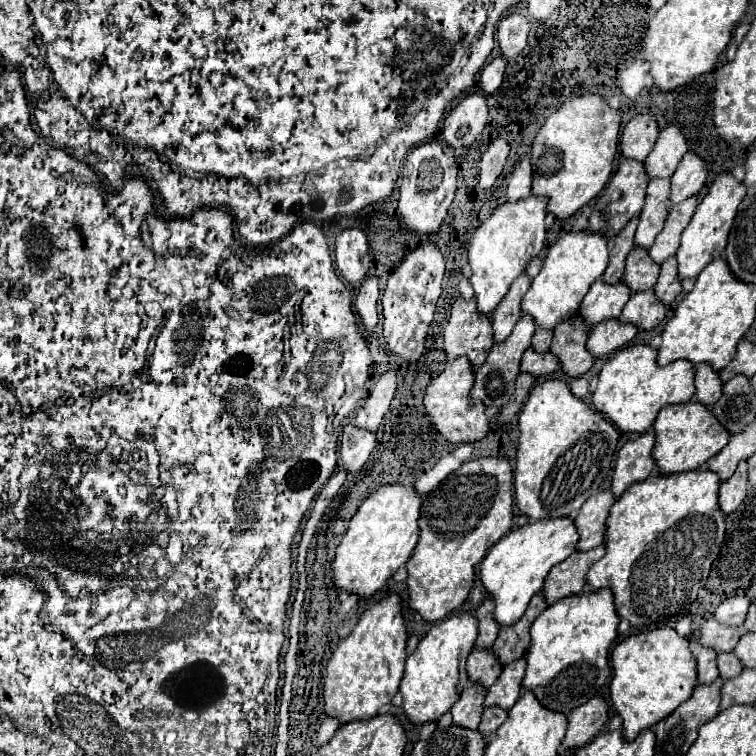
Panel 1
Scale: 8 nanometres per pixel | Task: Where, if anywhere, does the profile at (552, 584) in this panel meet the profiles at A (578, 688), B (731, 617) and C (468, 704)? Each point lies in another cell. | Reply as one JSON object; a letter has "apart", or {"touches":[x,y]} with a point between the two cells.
{"A":{"touches":[567,597]},"B":"apart","C":"apart"}

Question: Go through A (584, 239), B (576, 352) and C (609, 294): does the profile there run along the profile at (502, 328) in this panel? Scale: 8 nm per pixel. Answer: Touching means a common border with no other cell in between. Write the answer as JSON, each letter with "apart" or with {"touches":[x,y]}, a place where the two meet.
{"A":{"touches":[522,298]},"B":"apart","C":"apart"}

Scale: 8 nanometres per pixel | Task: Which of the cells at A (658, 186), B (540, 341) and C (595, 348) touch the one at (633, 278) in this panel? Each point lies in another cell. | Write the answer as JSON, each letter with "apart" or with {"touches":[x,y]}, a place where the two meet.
{"A":{"touches":[641,248]},"B":"apart","C":"apart"}

